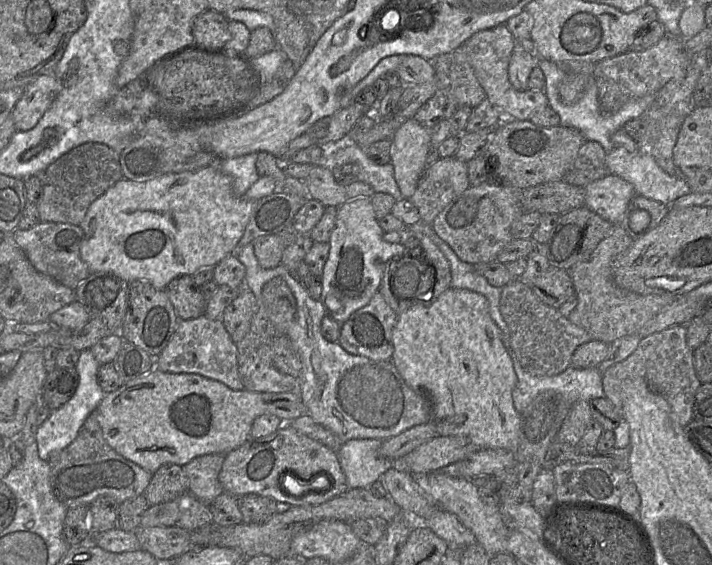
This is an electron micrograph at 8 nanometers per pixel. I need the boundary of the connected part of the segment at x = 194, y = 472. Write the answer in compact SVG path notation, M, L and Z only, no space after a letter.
M206 454L182 466L188 477L188 491L206 504L224 492L219 481L223 461L224 454Z

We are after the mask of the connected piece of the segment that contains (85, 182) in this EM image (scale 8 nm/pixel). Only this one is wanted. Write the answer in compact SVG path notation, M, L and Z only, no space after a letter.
M85 143L62 155L41 173L42 193L37 201L41 222L79 225L89 206L122 179L119 154L101 143Z

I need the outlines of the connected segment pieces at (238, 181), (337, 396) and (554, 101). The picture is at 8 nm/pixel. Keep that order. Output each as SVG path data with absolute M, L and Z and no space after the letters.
M257 153L218 160L218 167L229 175L233 182L233 191L237 196L244 196L245 192L260 178L256 174Z
M252 243L234 254L246 269L244 289L256 296L261 307L262 288L275 277L283 278L297 302L297 318L287 335L297 352L302 371L298 378L300 397L307 414L317 423L332 431L342 441L352 439L379 439L398 436L404 431L430 422L428 407L422 397L410 388L391 360L375 361L346 352L339 342L328 342L321 333L323 318L327 315L323 304L313 299L307 289L295 281L281 263L272 269L262 268Z
M539 59L536 65L539 67L545 76L544 93L548 98L548 106L553 109L560 117L560 126L573 127L579 130L586 140L598 142L606 152L610 152L615 147L611 141L611 136L619 129L622 129L624 124L629 120L643 117L646 111L652 105L656 94L649 94L641 98L631 99L624 104L617 112L604 115L600 112L598 102L598 89L595 79L590 76L588 78L582 97L575 104L564 104L558 93L558 85L566 75L561 65L544 59Z

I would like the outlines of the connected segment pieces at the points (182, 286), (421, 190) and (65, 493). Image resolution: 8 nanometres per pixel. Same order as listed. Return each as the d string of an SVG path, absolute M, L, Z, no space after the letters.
M191 275L173 279L166 292L179 320L195 319L205 314L207 301Z
M455 156L428 166L409 200L418 209L421 221L432 224L436 216L470 187L467 162Z
M97 408L89 414L76 439L59 454L48 460L54 496L67 508L90 506L100 496L115 499L119 504L144 494L152 474L118 454L105 440L98 422Z

